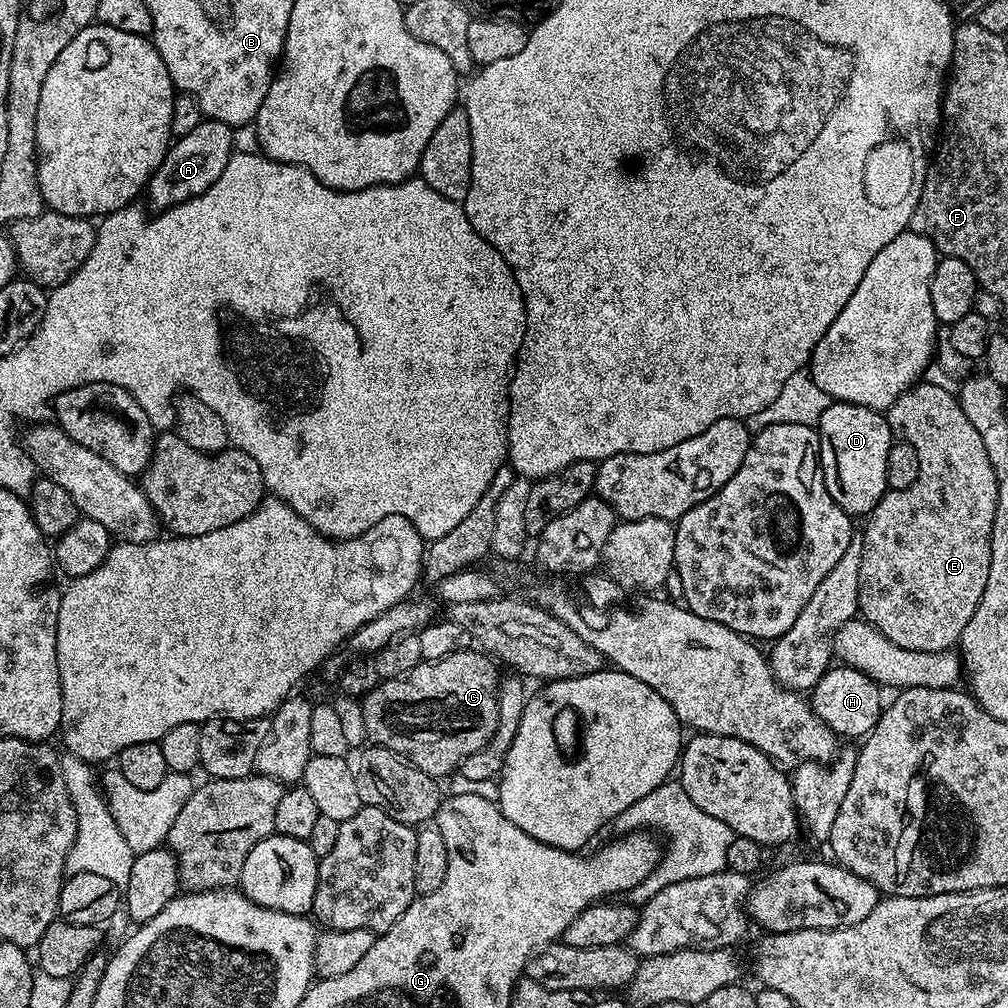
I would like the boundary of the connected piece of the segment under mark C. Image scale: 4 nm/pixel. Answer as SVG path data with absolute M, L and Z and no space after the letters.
M472 651L455 652L441 660L425 660L398 678L380 680L376 688L362 698L364 728L368 731L368 740L373 745L396 752L426 775L435 778L451 777L463 760L474 754L474 750L482 750L482 746L494 738L494 730L498 726L501 677L496 676L497 665L493 657L483 651Z

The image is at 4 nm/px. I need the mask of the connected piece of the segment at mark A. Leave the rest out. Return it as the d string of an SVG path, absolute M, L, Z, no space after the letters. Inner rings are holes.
M204 118L194 130L179 137L148 182L146 196L149 196L153 209L173 208L209 189L222 176L229 158L234 155L234 136L235 131L228 124Z

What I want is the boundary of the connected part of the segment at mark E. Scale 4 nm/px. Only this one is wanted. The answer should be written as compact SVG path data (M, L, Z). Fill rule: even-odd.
M917 382L898 397L886 410L888 425L897 441L904 441L914 446L918 454L918 478L908 489L894 489L884 493L884 497L876 503L874 510L868 513L863 521L862 570L858 574L858 612L869 624L875 626L894 646L902 646L902 650L922 650L923 652L944 652L952 650L960 643L962 630L966 630L966 622L978 610L978 602L982 602L982 590L986 590L986 578L990 578L990 534L994 526L994 510L998 506L998 478L990 466L990 454L986 454L986 445L978 430L974 430L970 418L962 410L959 399L953 393L941 390L938 386L930 386L926 382Z

